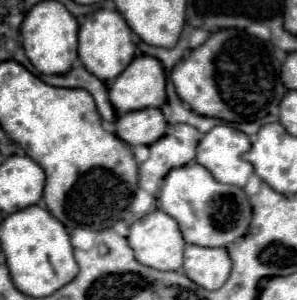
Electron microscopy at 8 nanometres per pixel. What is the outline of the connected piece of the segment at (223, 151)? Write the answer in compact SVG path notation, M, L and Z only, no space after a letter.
M227 124L213 126L197 146L197 162L205 166L217 180L239 186L247 194L247 198L251 198L261 190L261 184L267 184L255 174L253 164L249 164L248 161L249 148L252 148L255 140L257 140L257 133L249 136Z

